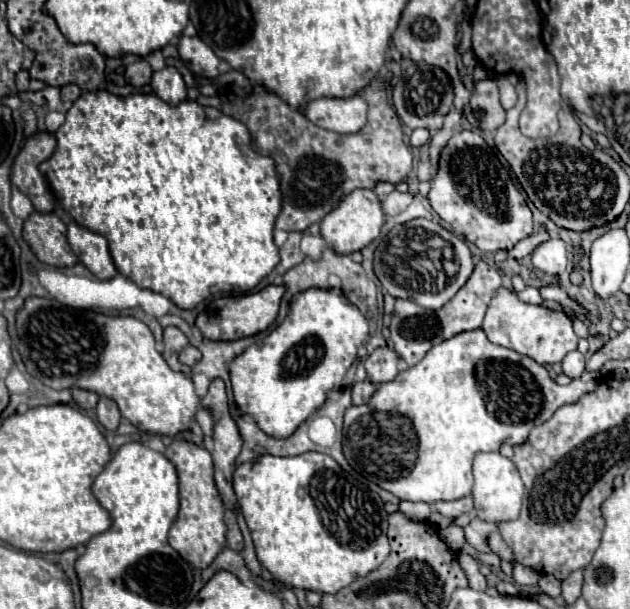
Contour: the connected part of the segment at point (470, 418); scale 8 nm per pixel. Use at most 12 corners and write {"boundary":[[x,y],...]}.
{"boundary":[[481,328],[351,406],[343,454],[399,500],[473,488],[599,384]]}

